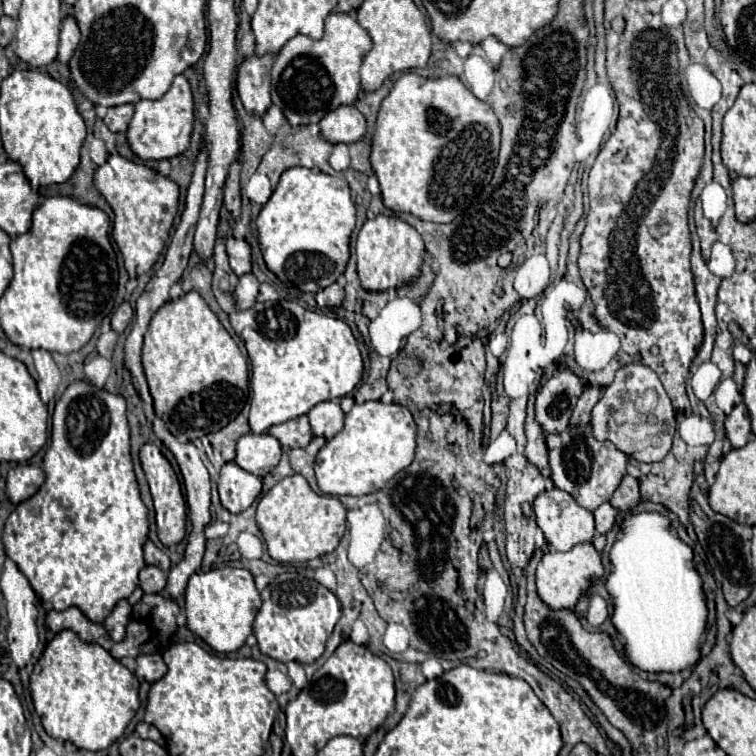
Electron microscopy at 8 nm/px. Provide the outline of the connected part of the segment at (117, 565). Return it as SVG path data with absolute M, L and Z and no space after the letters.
M86 381L70 383L52 415L52 443L44 455L42 469L46 481L40 491L20 503L6 521L4 551L54 611L78 607L92 623L104 623L116 603L128 599L138 587L138 573L146 565L142 545L148 537L148 509L140 499L132 469L124 397L96 389Z

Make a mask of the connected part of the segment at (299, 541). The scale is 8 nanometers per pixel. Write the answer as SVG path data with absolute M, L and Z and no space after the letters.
M290 475L278 481L258 503L256 521L264 535L268 555L278 563L310 561L336 549L346 529L346 507L340 499L318 495L302 475Z

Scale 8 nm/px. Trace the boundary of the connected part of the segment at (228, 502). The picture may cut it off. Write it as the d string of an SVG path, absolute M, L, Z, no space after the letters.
M234 461L226 463L220 471L218 493L222 505L230 513L242 513L248 509L262 491L262 479L240 469Z

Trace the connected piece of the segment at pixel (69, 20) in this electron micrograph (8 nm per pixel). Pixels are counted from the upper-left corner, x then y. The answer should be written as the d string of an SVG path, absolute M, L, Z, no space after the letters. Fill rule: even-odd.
M66 15L62 21L62 31L60 31L60 49L58 49L58 59L62 63L68 63L76 45L80 41L80 27L78 21L72 15Z

